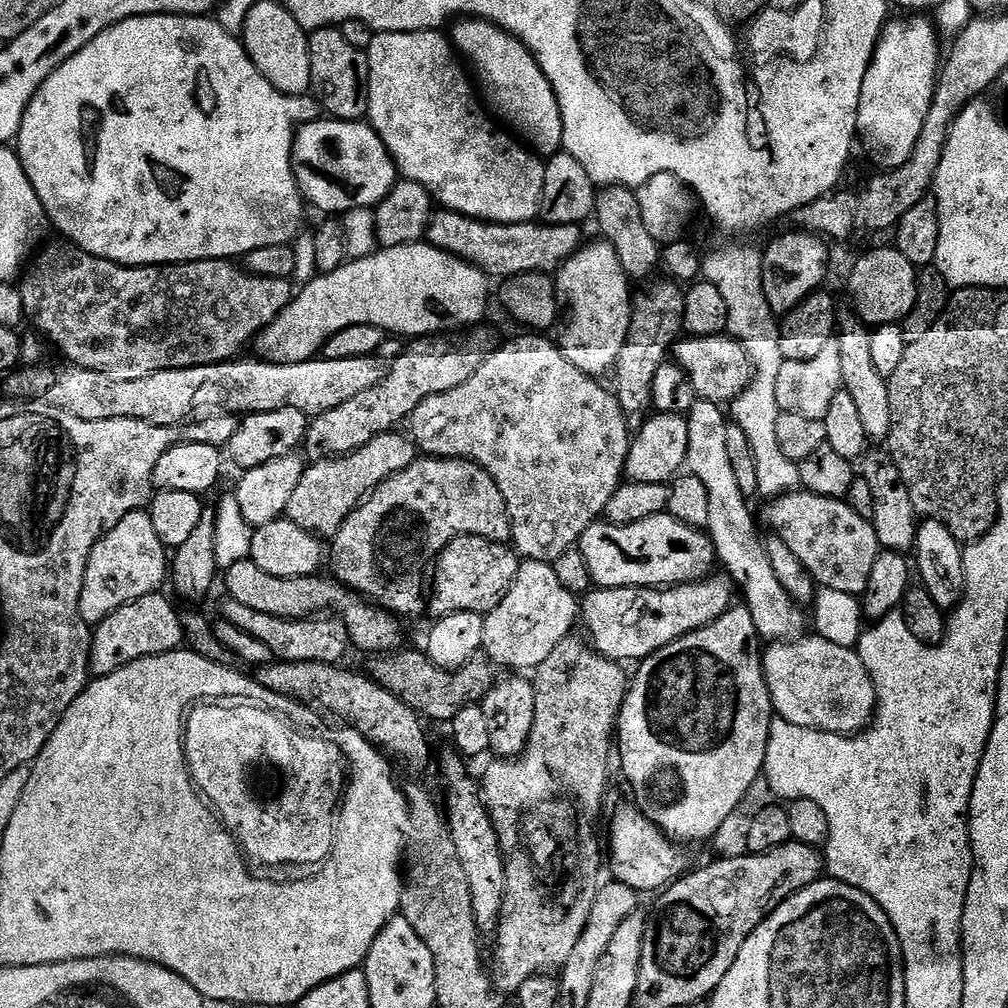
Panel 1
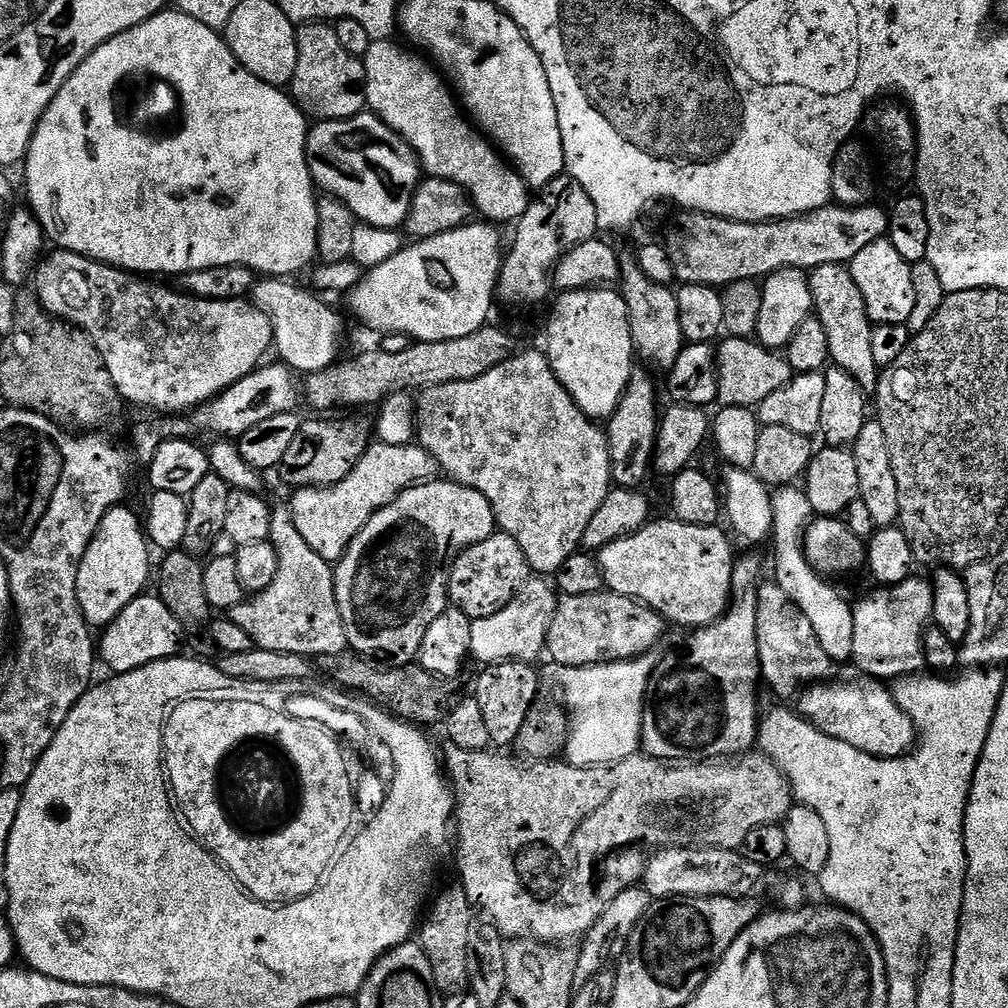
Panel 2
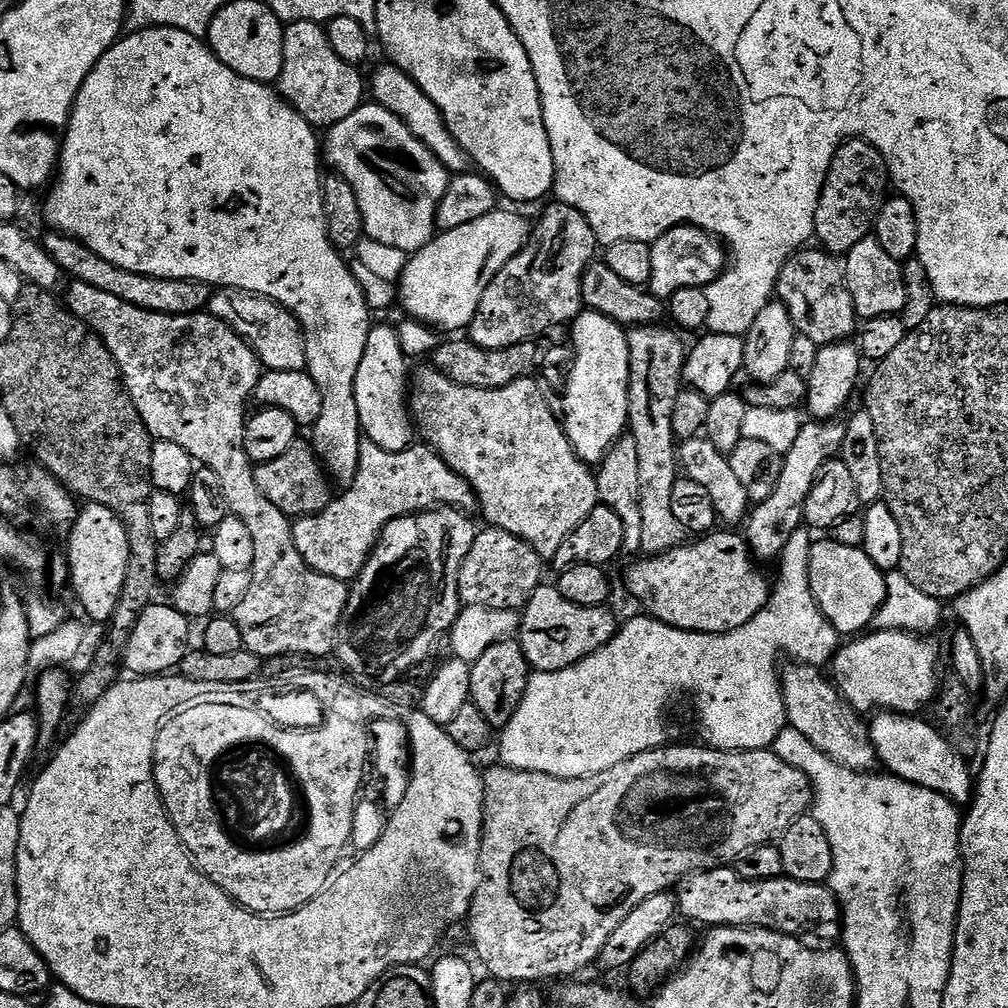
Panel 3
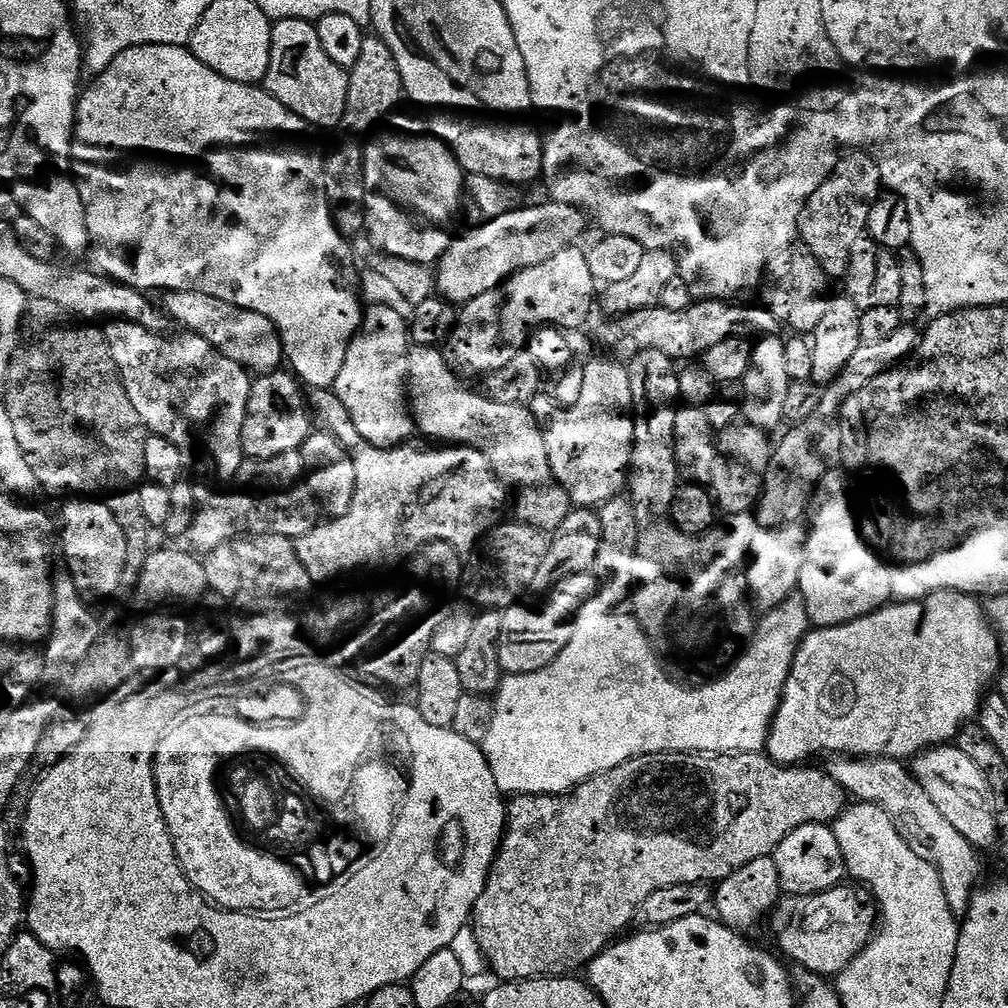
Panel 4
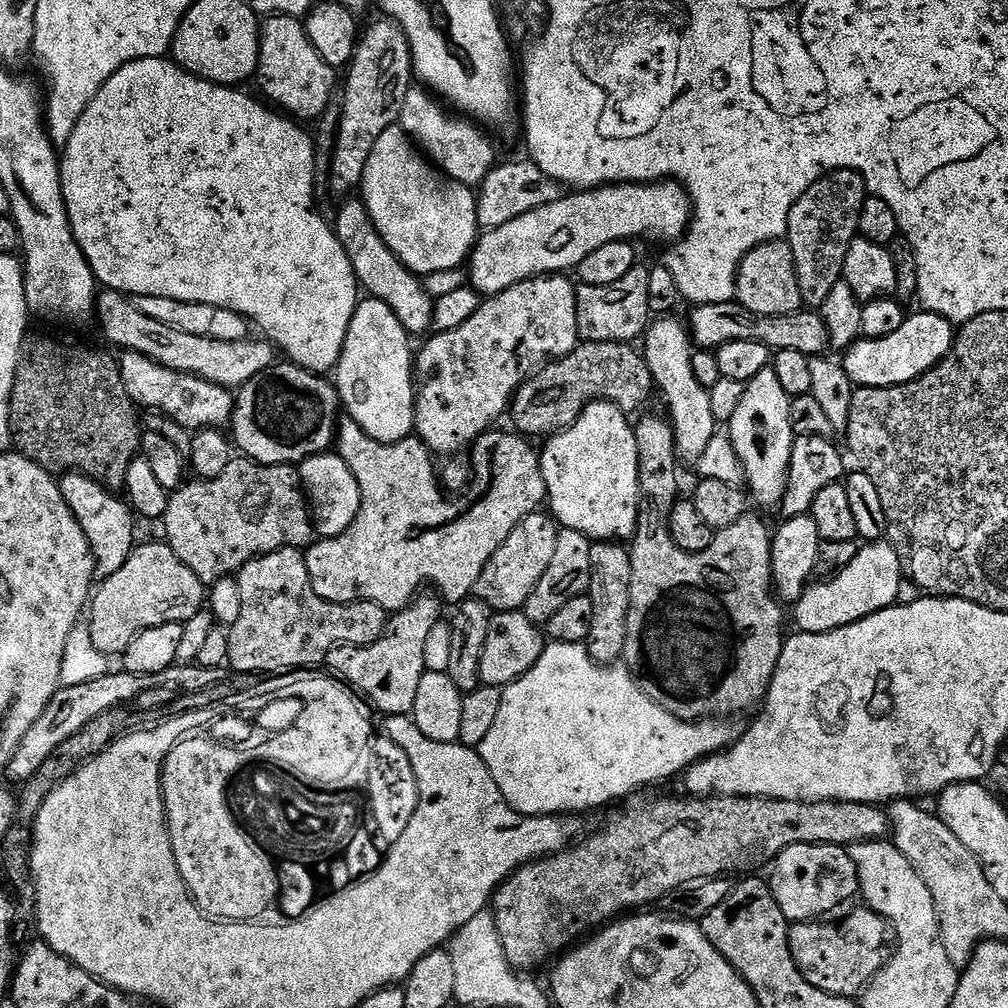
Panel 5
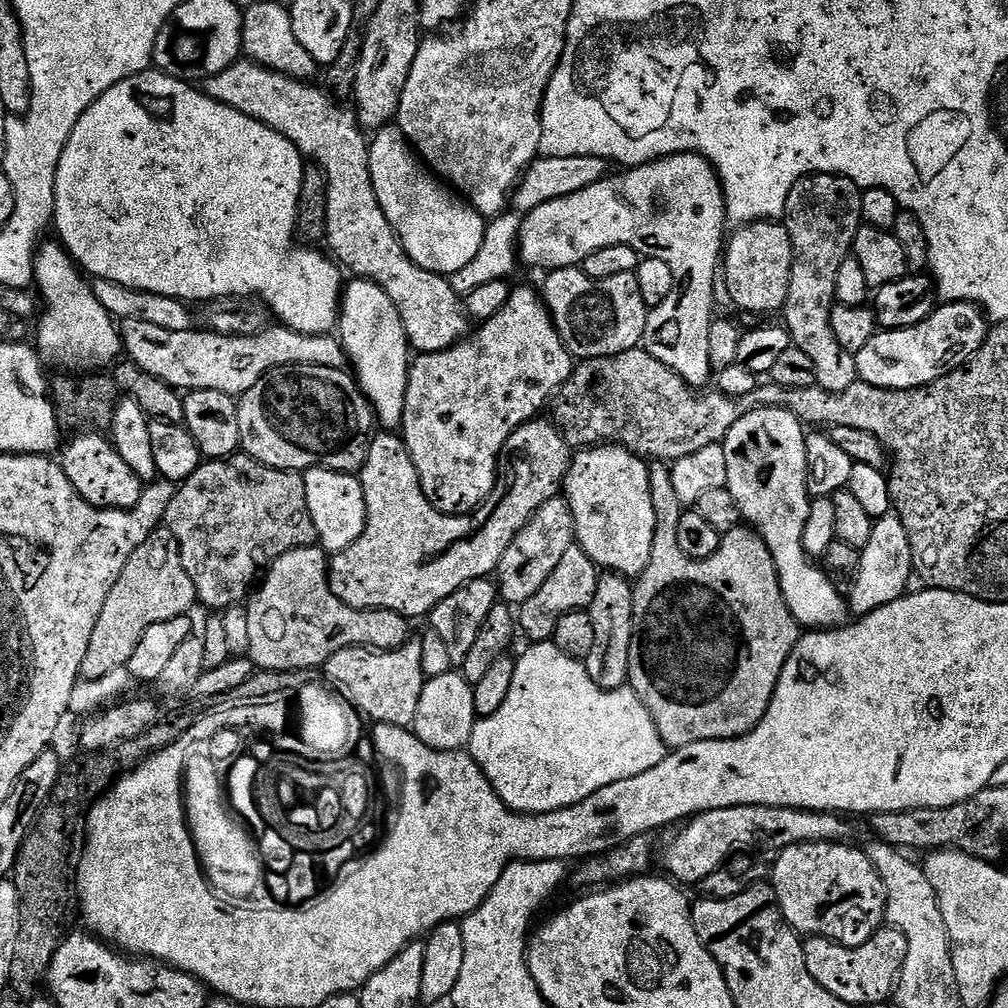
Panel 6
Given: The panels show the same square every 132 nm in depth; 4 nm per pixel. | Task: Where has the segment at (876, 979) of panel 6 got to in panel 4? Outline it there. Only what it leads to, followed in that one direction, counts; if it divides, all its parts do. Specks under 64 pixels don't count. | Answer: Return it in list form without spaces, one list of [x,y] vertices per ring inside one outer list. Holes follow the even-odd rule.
[[[841,886],[831,888],[818,896],[785,895],[776,905],[770,916],[772,932],[776,935],[776,944],[805,973],[821,978],[835,978],[846,971],[854,958],[872,941],[878,928],[878,905],[871,892],[860,886]]]

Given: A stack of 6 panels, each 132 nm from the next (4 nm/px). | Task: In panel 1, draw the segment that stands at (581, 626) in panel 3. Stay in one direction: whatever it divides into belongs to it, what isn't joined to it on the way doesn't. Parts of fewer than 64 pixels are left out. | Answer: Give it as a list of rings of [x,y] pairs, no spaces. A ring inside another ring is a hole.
[[[709,575],[693,584],[677,584],[675,588],[596,588],[582,600],[582,624],[588,631],[587,639],[597,653],[617,662],[639,662],[653,656],[667,644],[673,644],[686,634],[705,628],[710,622],[722,618],[733,607],[734,584],[727,575]]]

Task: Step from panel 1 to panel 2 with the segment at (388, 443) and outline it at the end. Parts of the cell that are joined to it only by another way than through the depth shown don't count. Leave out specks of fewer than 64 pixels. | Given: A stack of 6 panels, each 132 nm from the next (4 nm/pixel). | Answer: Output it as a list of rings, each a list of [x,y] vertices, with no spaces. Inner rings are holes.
[[[379,442],[373,443],[370,448],[370,460],[372,456],[372,476],[360,476],[353,474],[342,478],[331,490],[296,490],[291,493],[292,517],[294,526],[302,538],[306,538],[306,543],[310,545],[310,550],[314,550],[323,560],[338,562],[346,554],[350,542],[370,522],[370,518],[382,506],[394,502],[398,494],[402,494],[408,488],[413,488],[415,484],[424,484],[427,480],[437,479],[438,465],[436,459],[428,453],[425,448],[421,448],[419,443],[413,442],[402,446],[390,446]]]

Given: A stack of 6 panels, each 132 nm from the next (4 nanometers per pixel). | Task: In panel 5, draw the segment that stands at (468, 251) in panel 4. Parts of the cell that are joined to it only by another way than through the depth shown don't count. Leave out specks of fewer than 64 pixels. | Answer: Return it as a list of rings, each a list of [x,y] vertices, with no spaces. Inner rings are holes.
[[[614,184],[573,192],[573,196],[561,195],[558,202],[538,206],[538,210],[530,210],[530,214],[522,214],[522,218],[514,218],[504,226],[487,229],[476,240],[466,264],[466,276],[481,297],[496,296],[532,276],[574,270],[586,254],[594,254],[606,242],[632,242],[635,236],[647,232],[656,240],[679,241],[692,223],[692,199],[683,184]]]

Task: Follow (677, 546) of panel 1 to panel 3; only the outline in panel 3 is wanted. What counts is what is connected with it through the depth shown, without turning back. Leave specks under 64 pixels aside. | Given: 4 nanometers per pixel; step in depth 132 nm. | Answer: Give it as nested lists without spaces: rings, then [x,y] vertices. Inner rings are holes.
[[[713,530],[701,535],[691,544],[685,542],[668,552],[660,552],[656,556],[645,555],[644,560],[632,564],[628,568],[628,592],[641,604],[647,615],[681,628],[687,632],[711,632],[723,634],[738,630],[738,626],[746,626],[754,614],[758,614],[766,606],[770,591],[770,580],[763,576],[756,567],[757,561],[748,550],[748,541],[743,535],[735,536],[735,531]]]

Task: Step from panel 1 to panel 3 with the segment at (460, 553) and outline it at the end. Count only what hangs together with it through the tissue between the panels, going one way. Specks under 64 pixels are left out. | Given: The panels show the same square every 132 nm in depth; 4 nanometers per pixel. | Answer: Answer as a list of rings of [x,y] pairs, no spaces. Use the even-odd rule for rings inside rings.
[[[491,526],[485,527],[485,529],[485,532],[484,529],[477,531],[474,546],[470,546],[470,554],[466,554],[466,558],[460,567],[458,590],[460,591],[461,605],[486,607],[494,611],[523,609],[534,594],[534,590],[540,587],[542,583],[542,577],[540,577],[542,558],[525,540],[519,540],[514,534]]]

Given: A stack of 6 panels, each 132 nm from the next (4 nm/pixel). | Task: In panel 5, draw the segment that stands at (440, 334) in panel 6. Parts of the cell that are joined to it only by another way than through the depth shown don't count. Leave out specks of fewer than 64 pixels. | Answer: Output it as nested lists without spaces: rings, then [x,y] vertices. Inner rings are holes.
[[[348,198],[341,204],[344,205],[341,206],[336,220],[334,219],[334,227],[336,237],[342,242],[342,250],[346,250],[346,258],[350,258],[350,266],[356,275],[357,285],[363,291],[365,288],[368,291],[365,293],[371,299],[386,302],[386,306],[394,310],[398,322],[402,322],[402,326],[408,331],[409,337],[416,338],[420,335],[423,337],[425,335],[423,332],[432,328],[432,305],[434,303],[433,296],[424,289],[423,279],[417,273],[410,271],[396,257],[394,250],[390,250],[390,246],[382,242],[363,199]]]

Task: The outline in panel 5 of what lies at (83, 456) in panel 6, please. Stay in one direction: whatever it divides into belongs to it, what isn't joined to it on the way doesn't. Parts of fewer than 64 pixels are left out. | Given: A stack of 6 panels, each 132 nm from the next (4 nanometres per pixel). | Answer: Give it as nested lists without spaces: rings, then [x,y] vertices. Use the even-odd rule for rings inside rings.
[[[68,474],[59,481],[59,485],[66,506],[70,506],[74,518],[82,526],[90,542],[92,557],[96,559],[96,576],[100,578],[113,576],[118,570],[122,570],[126,558],[130,558],[137,543],[135,524],[137,521],[131,507],[121,497],[120,501],[115,491],[103,488],[89,476]]]

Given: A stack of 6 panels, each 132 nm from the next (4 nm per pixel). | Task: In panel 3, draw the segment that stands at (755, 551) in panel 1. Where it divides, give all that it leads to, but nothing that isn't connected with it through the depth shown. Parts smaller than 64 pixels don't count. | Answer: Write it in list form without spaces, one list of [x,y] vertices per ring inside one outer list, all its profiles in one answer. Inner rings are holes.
[[[799,662],[789,663],[789,668],[785,667],[782,672],[782,687],[784,689],[784,715],[787,723],[800,734],[806,734],[806,738],[822,754],[834,758],[842,766],[846,766],[855,772],[866,772],[877,767],[876,747],[872,744],[872,734],[867,723],[862,721],[861,713],[856,712],[844,701],[844,697],[832,683],[827,675],[824,676],[819,671],[819,667],[811,664],[801,664]]]

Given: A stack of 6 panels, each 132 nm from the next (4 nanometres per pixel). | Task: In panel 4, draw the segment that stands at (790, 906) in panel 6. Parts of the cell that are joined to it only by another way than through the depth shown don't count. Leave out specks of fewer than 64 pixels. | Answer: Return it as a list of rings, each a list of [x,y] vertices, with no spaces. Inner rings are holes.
[[[807,824],[782,838],[774,859],[781,889],[790,896],[818,896],[845,883],[846,869],[835,831],[827,824]]]

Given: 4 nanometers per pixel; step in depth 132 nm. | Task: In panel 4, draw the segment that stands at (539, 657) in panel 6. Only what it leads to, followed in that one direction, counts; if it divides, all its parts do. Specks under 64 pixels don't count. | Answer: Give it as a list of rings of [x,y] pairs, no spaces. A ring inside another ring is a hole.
[[[793,594],[789,600],[779,604],[772,612],[763,613],[762,619],[756,625],[756,634],[747,645],[746,651],[721,675],[711,682],[701,683],[699,686],[685,686],[672,679],[668,675],[661,659],[652,648],[652,641],[648,635],[640,629],[640,624],[635,616],[614,616],[605,624],[592,624],[589,628],[573,631],[572,638],[558,654],[542,670],[531,672],[525,676],[505,675],[500,681],[500,687],[494,696],[494,707],[492,709],[492,725],[490,734],[486,734],[482,745],[482,751],[490,770],[494,774],[494,782],[498,782],[501,793],[509,797],[517,796],[559,796],[571,793],[582,784],[604,775],[605,772],[613,772],[629,762],[640,762],[645,758],[668,758],[671,752],[700,752],[705,757],[709,756],[731,756],[741,752],[765,751],[768,742],[768,732],[772,729],[772,719],[780,709],[780,699],[784,693],[784,687],[788,681],[788,675],[792,669],[792,663],[796,657],[796,651],[810,631],[808,611],[804,601],[799,595]]]

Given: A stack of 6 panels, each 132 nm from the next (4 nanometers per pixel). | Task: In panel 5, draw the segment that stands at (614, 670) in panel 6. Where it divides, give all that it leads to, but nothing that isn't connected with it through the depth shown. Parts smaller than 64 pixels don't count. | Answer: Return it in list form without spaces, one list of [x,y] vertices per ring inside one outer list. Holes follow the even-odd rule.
[[[596,542],[590,550],[592,581],[586,595],[594,602],[594,619],[586,641],[588,653],[597,664],[615,665],[624,655],[626,622],[630,614],[632,553],[620,542]]]

